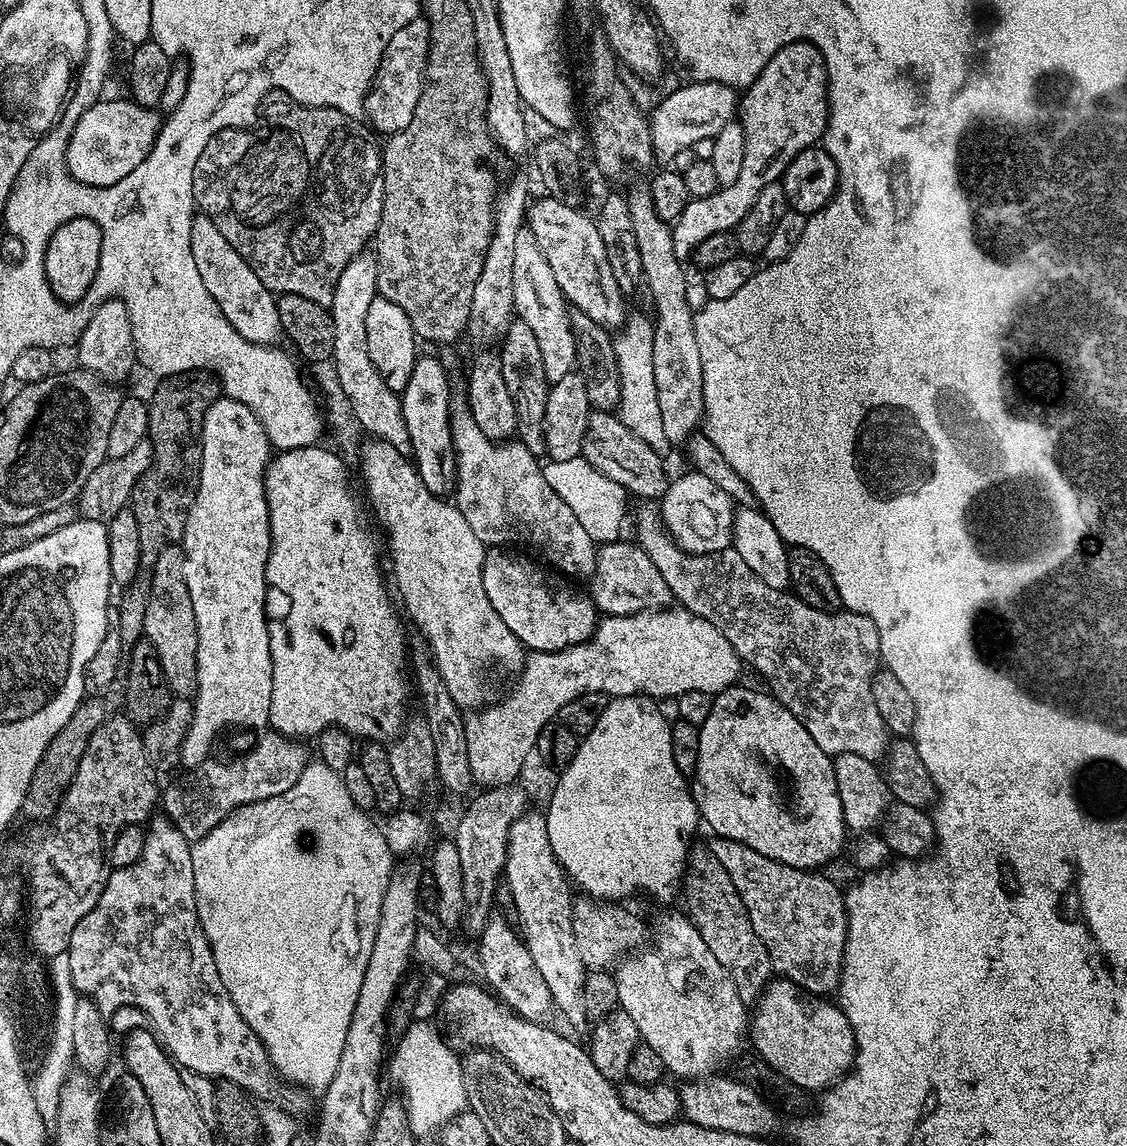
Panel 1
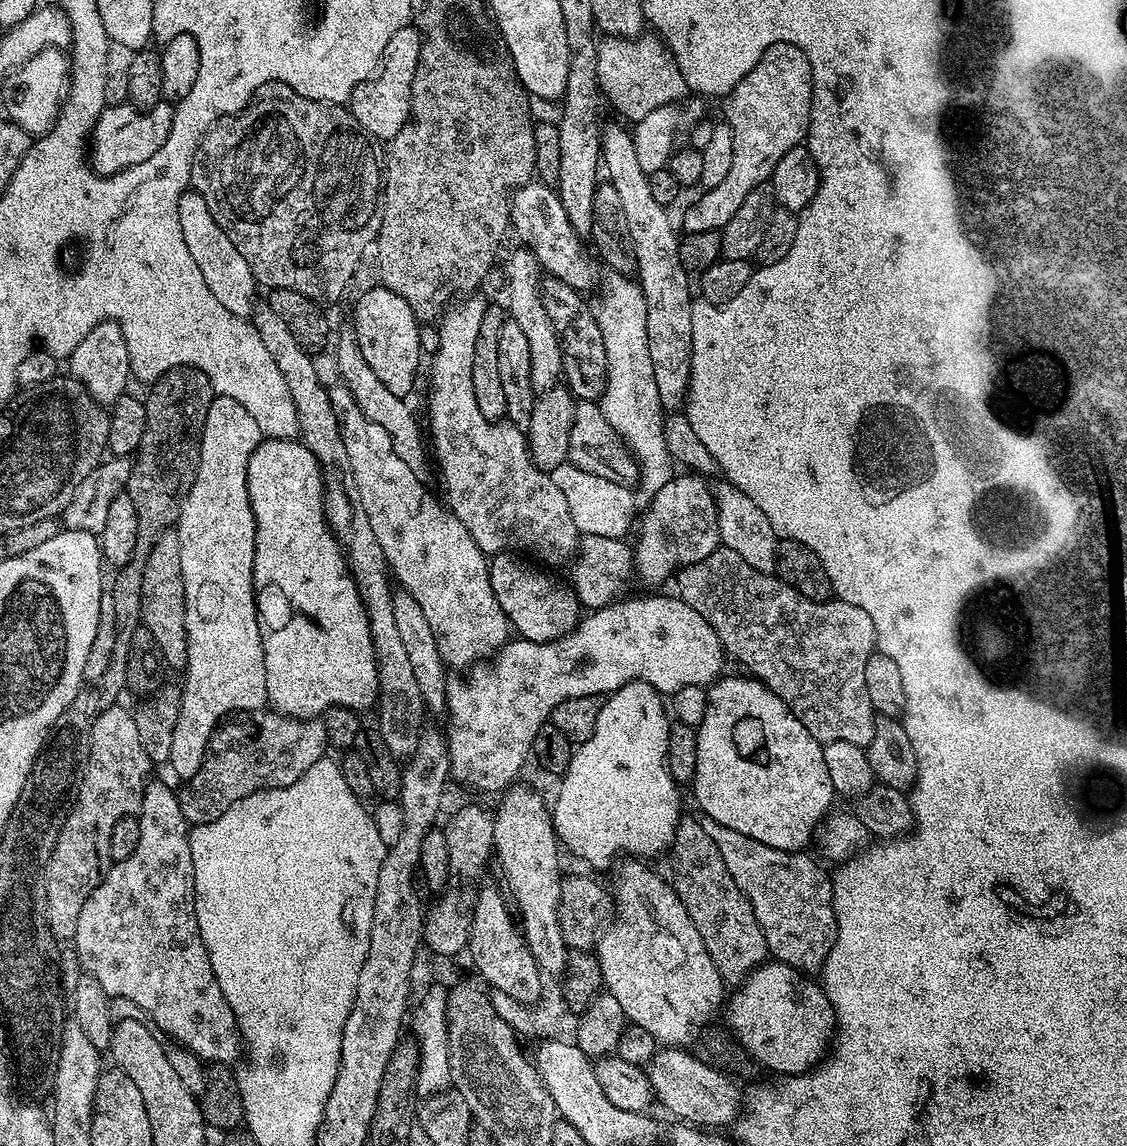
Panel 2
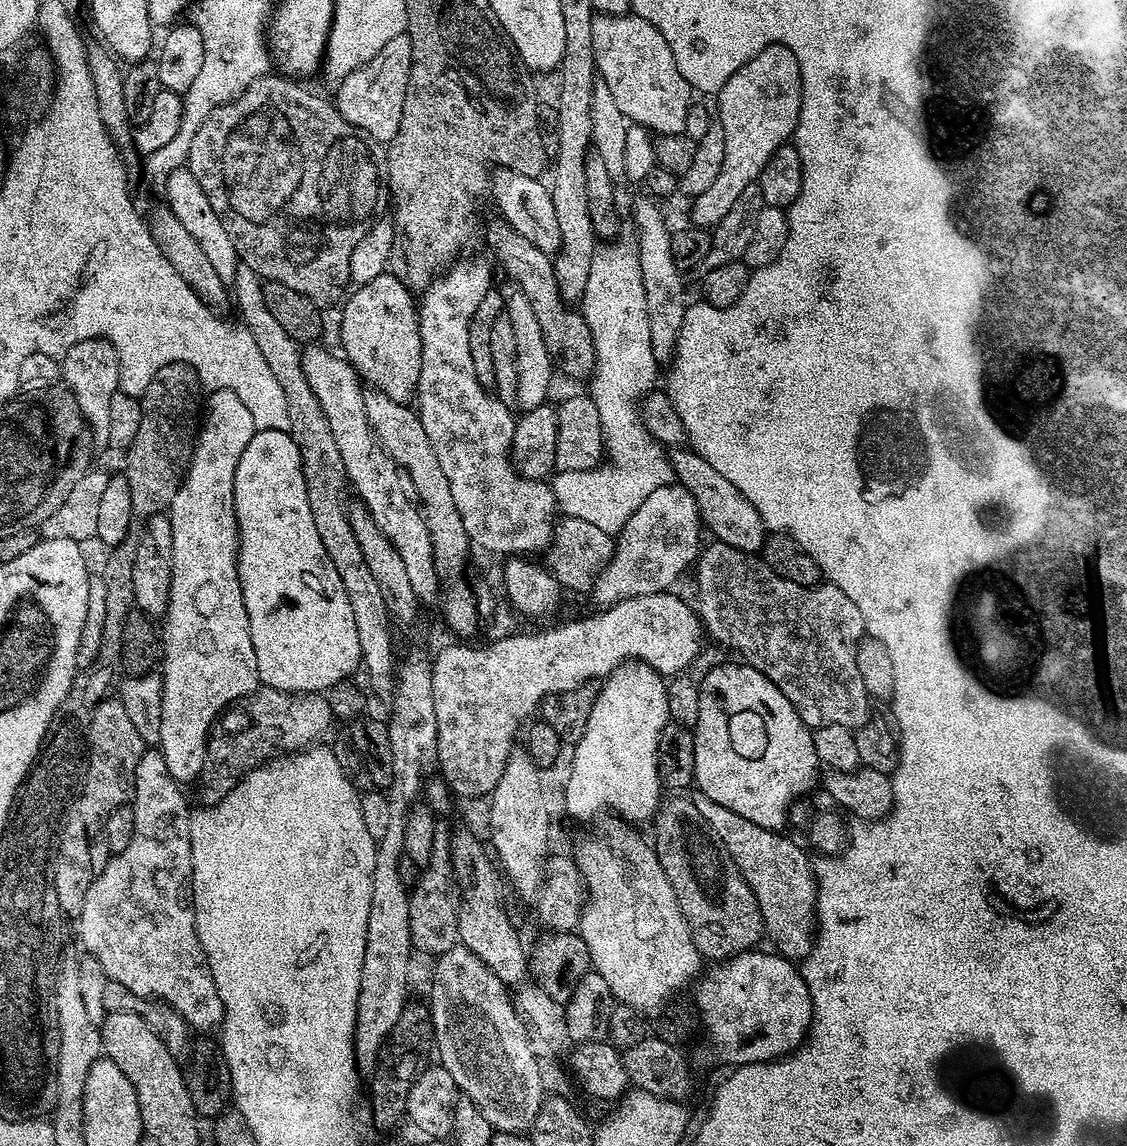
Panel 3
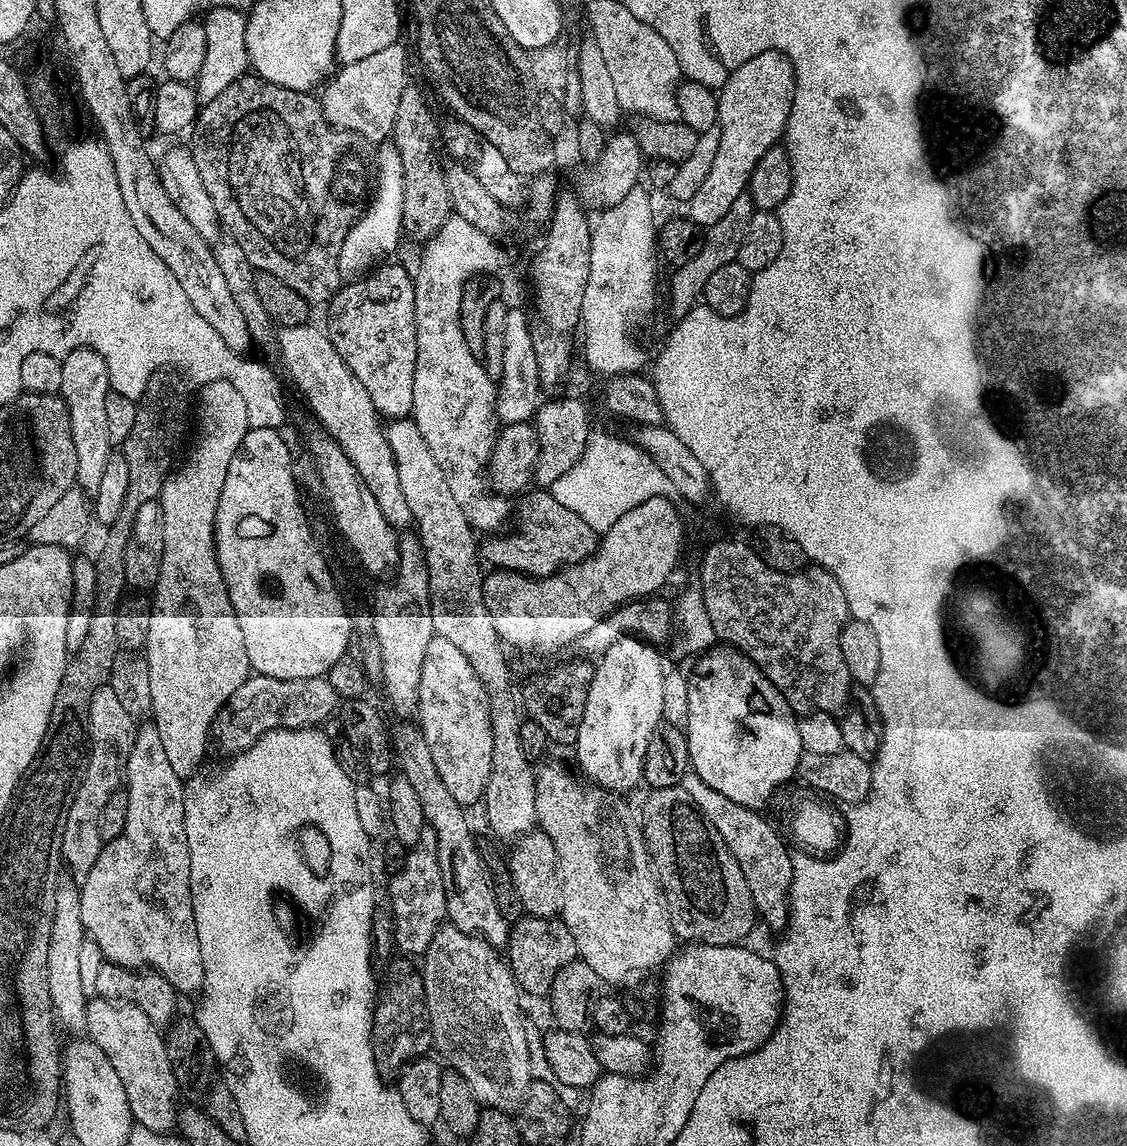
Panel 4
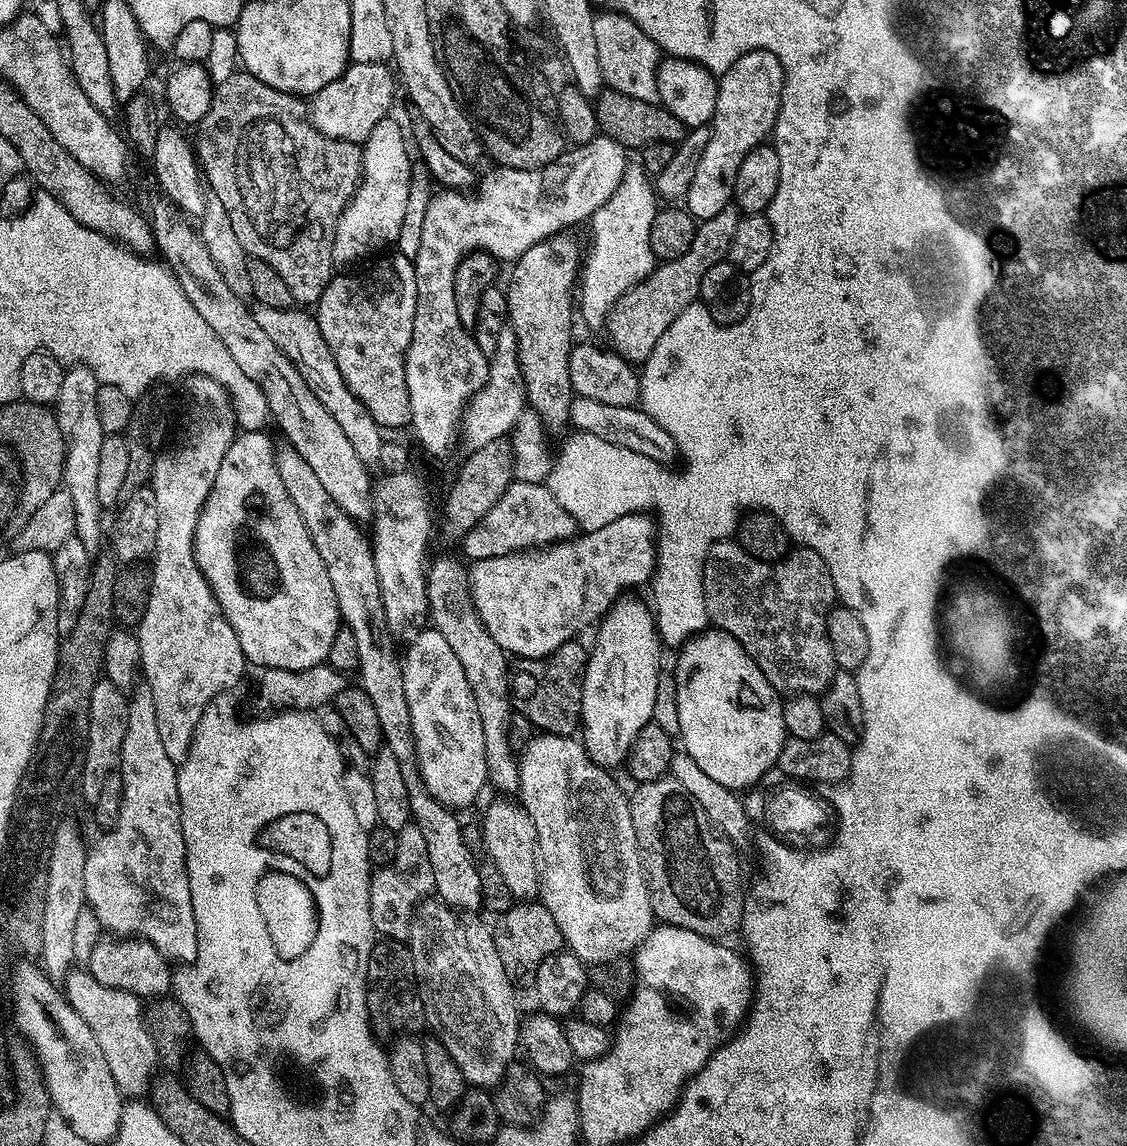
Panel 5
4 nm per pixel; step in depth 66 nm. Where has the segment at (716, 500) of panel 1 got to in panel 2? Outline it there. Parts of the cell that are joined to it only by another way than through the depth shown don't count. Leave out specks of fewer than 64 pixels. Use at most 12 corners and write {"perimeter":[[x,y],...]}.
{"perimeter":[[673,475],[647,501],[634,572],[648,584],[721,547],[709,481]]}

